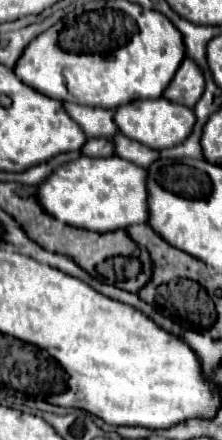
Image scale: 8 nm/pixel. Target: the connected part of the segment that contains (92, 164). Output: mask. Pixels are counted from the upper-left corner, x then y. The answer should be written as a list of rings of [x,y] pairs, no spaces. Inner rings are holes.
[[[80,156],[78,160],[66,162],[60,168],[56,168],[38,186],[38,202],[56,220],[92,232],[110,232],[118,228],[128,228],[132,224],[142,224],[148,218],[146,170],[118,156]]]

